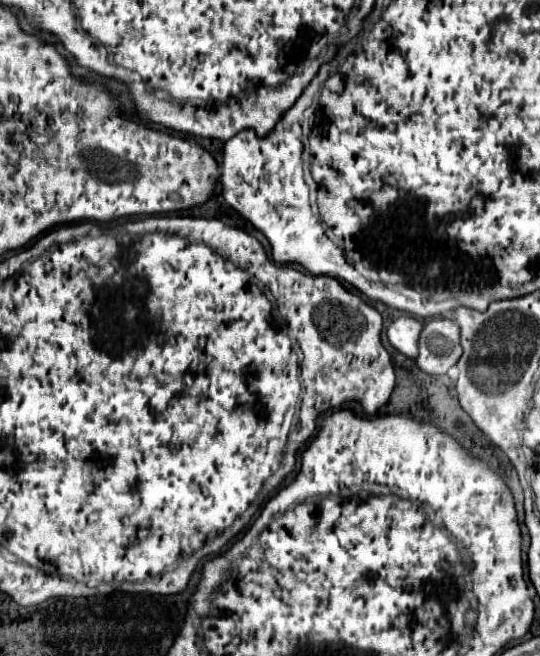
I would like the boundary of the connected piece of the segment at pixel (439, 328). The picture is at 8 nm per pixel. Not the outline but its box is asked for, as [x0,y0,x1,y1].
[417,318,459,374]

